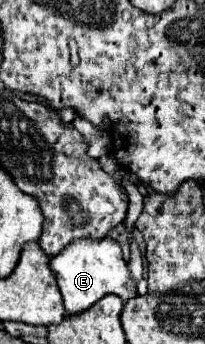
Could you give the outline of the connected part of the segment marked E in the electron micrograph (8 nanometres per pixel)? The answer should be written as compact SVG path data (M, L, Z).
M89 238L87 242L73 242L67 250L63 250L63 254L51 258L51 270L57 276L57 286L65 304L65 316L77 316L89 310L93 302L107 294L115 294L123 298L123 302L137 296L135 282L121 254L121 246L111 238L103 238L99 242L91 242Z

